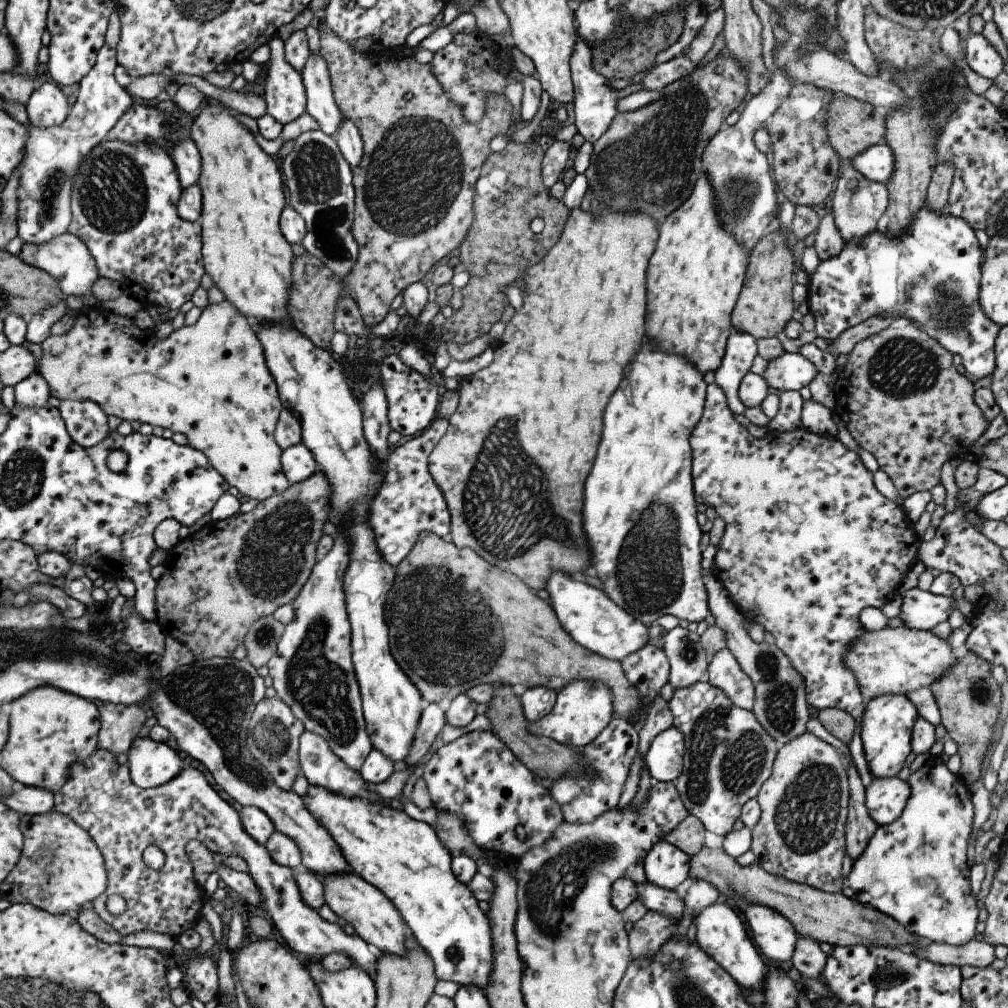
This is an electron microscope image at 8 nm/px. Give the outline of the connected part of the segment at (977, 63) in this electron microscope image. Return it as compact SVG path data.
M971 33L964 42L967 65L980 76L994 80L1003 70L1005 59L982 33Z

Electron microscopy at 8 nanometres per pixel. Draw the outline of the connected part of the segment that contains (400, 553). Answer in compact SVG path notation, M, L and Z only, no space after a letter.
M438 416L416 437L404 439L388 455L386 474L371 502L369 522L375 534L376 546L384 560L393 567L408 556L420 533L434 533L446 542L451 540L451 514L440 487L429 471L429 456L444 436L449 419Z

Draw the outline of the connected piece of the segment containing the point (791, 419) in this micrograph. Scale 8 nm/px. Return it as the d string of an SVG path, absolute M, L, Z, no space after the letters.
M781 391L779 394L779 409L774 418L770 419L769 432L786 432L803 429L801 412L803 400L799 391Z

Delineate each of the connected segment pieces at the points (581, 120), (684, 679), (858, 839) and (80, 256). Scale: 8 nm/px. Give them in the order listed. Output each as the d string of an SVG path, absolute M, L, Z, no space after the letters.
M581 36L575 38L574 50L570 59L570 68L575 92L573 104L575 110L574 122L577 132L586 141L595 143L607 132L612 119L619 113L617 110L619 99L616 98L616 94L614 93L616 89L610 86L611 81L598 74L597 70L593 67L592 49Z
M680 626L664 635L664 654L669 660L669 683L673 690L700 682L711 660L700 644L701 636Z
M844 758L846 762L846 772L847 772L847 781L849 784L849 799L850 804L848 805L847 812L847 823L845 826L845 843L847 853L853 858L858 858L872 835L878 830L879 824L870 816L869 810L865 805L865 787L862 785L862 780L860 779L860 775L858 774L858 770L856 769L854 763L853 765L848 765L847 760Z
M66 233L62 236L52 238L52 242L46 244L23 244L19 256L26 264L34 265L44 270L58 280L58 286L62 290L65 298L68 296L76 296L80 298L83 307L101 307L101 303L92 293L94 282L100 278L96 262L84 241L80 240L73 234Z

